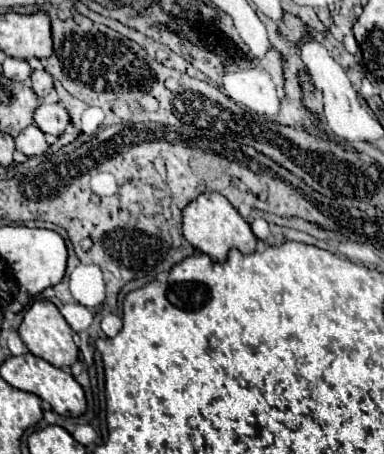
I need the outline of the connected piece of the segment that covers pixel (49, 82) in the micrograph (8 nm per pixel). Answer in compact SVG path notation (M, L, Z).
M32 71L32 75L30 75L30 83L32 83L32 89L34 89L34 93L42 99L42 97L46 97L50 91L52 91L52 87L54 87L54 79L52 79L52 75L48 73L48 71Z

